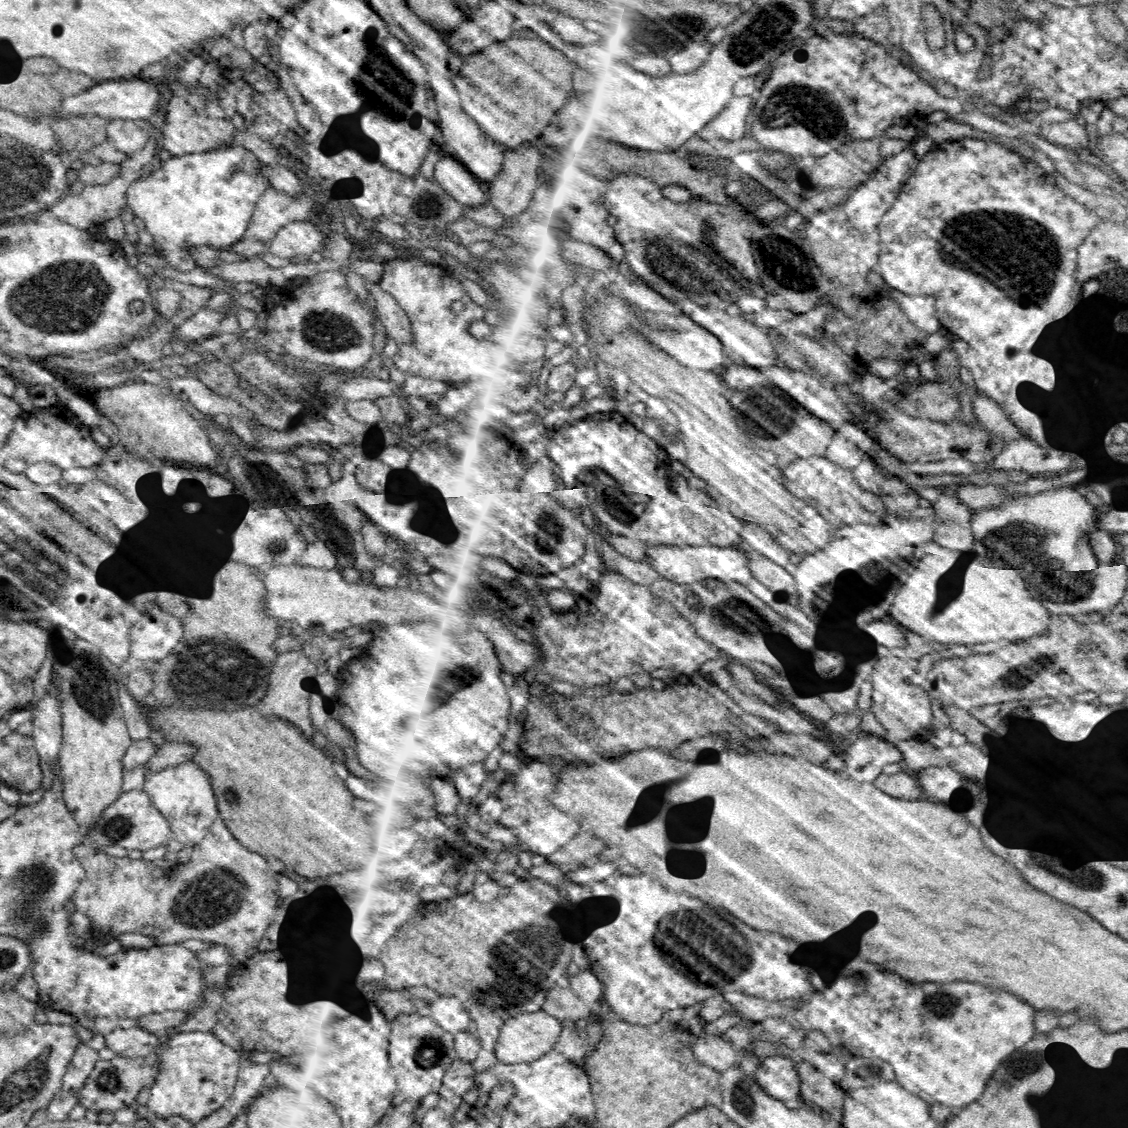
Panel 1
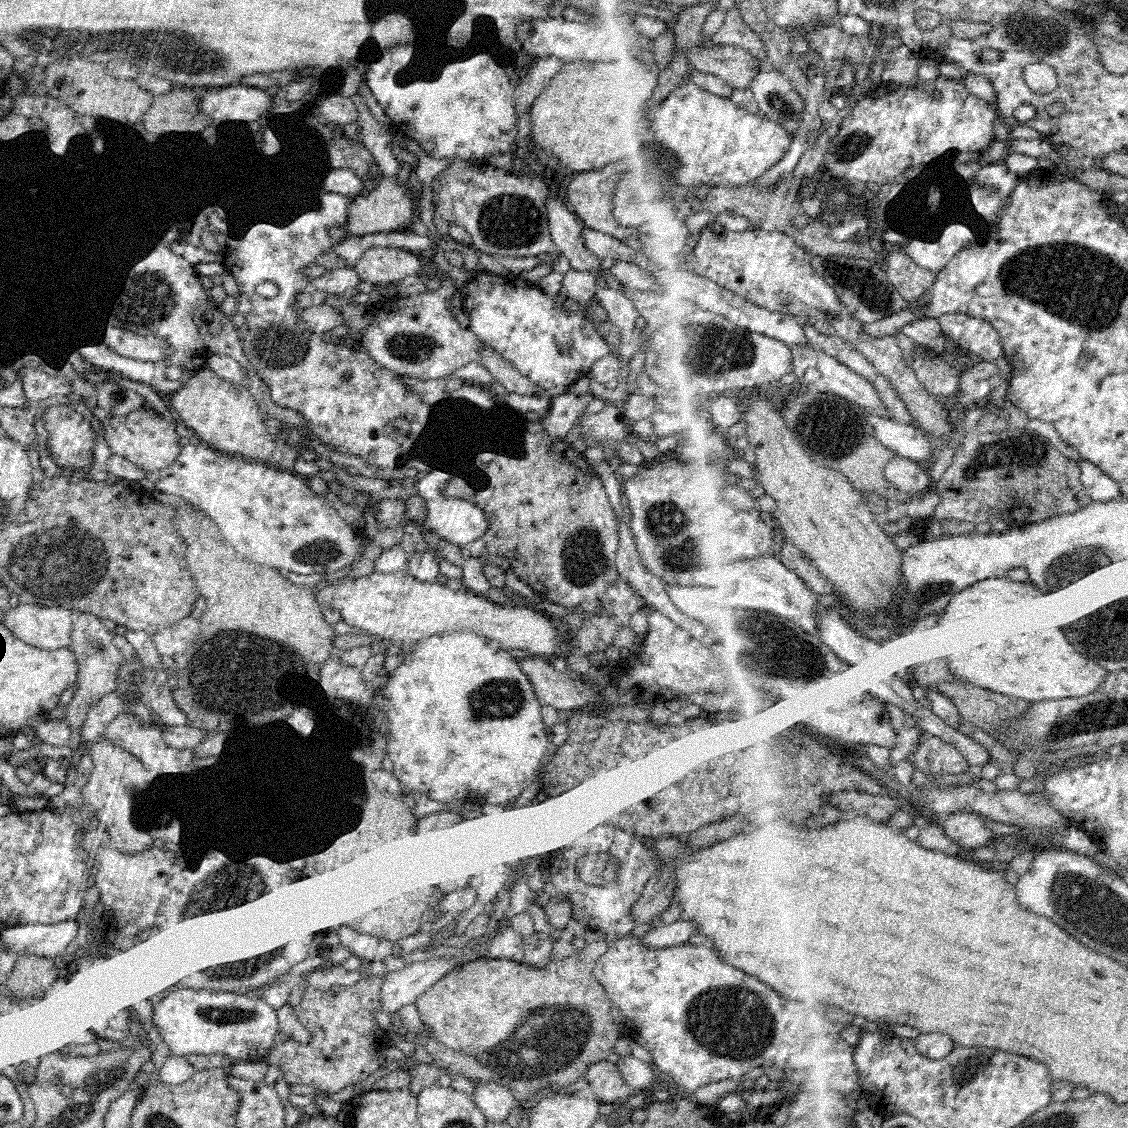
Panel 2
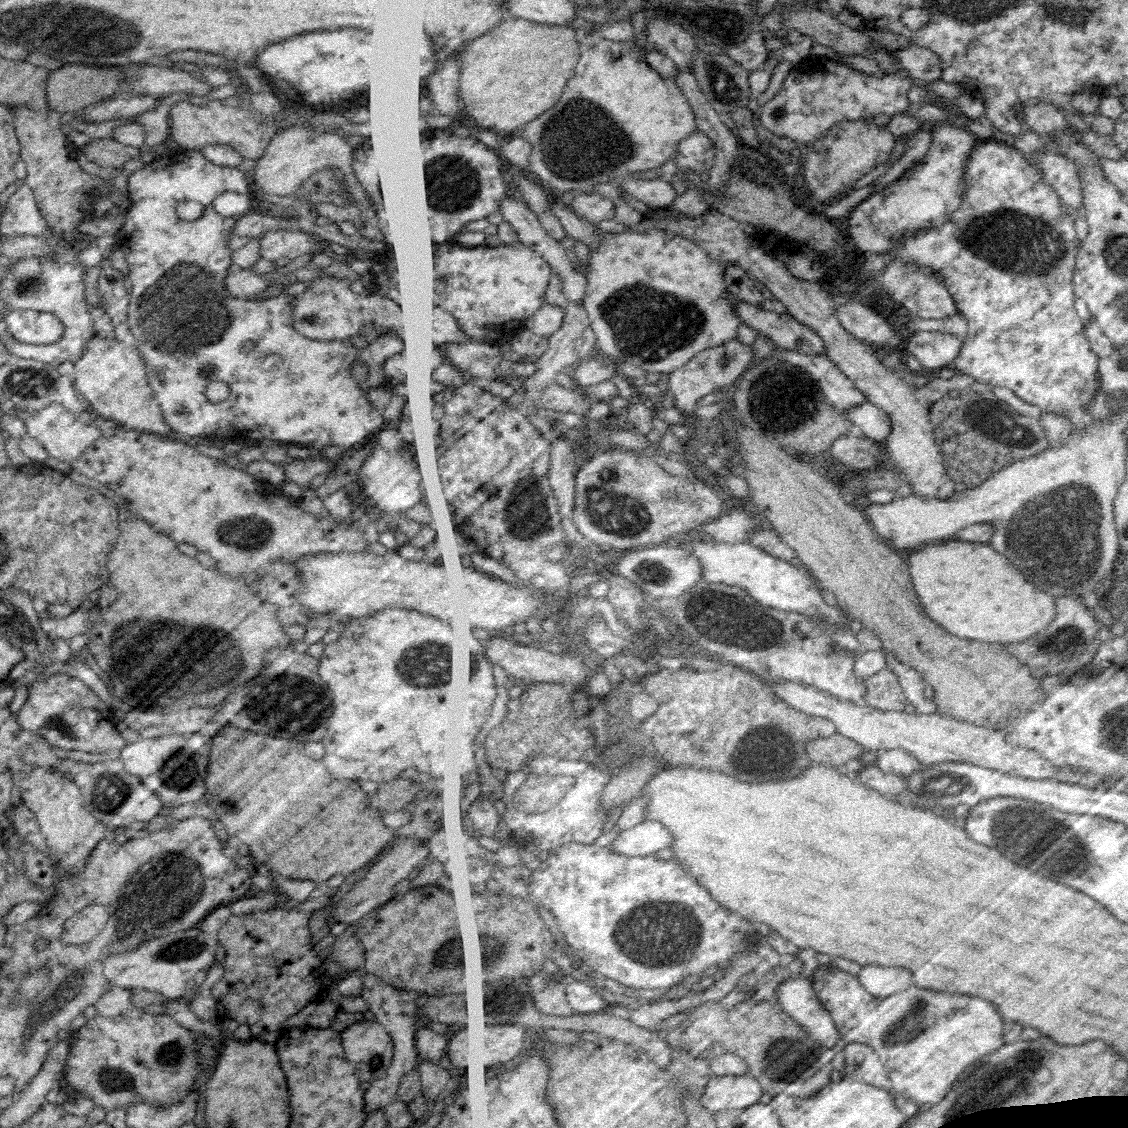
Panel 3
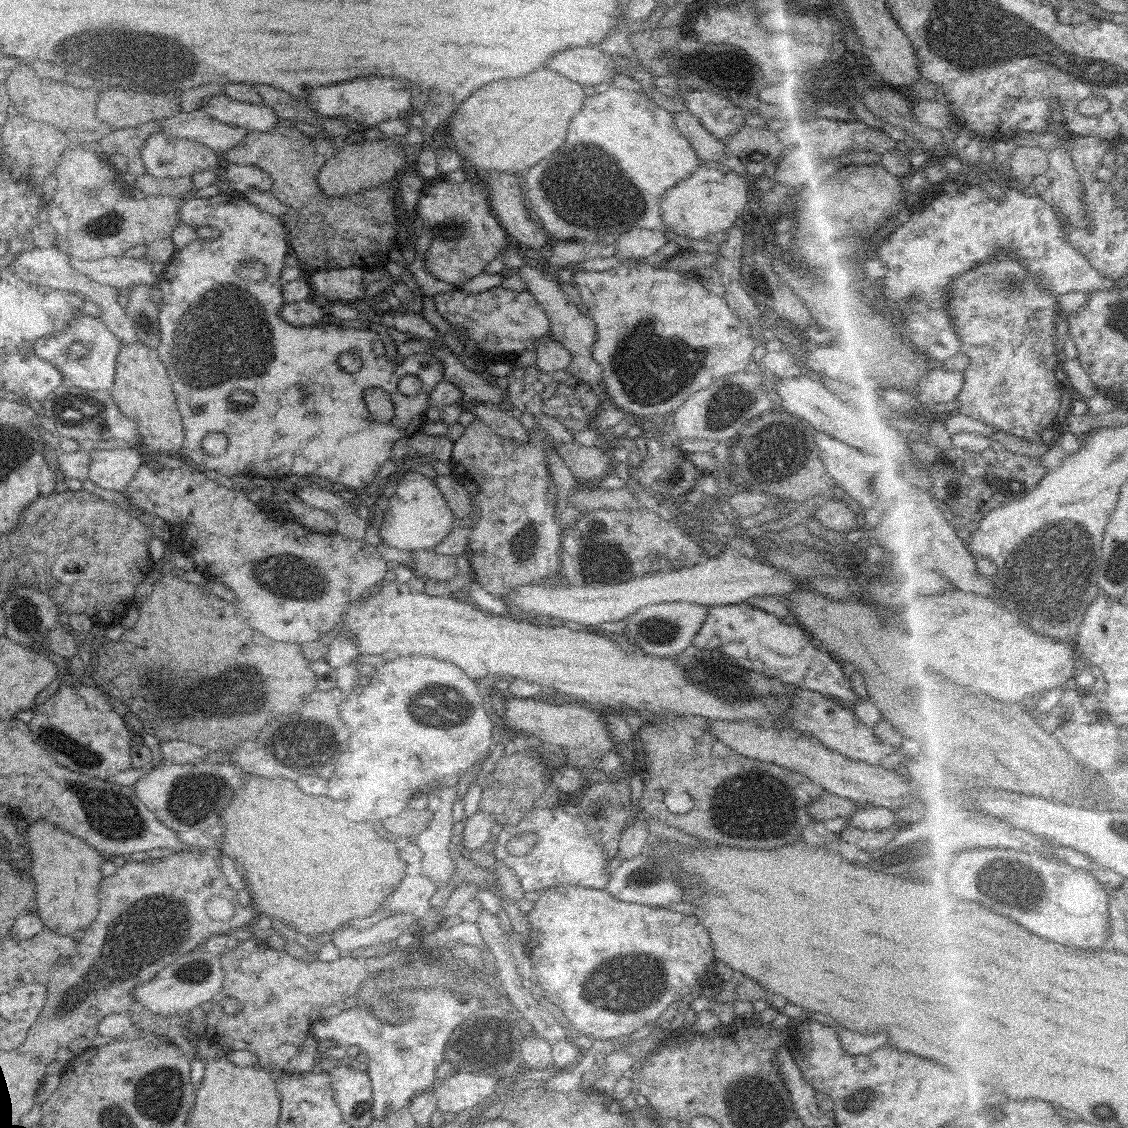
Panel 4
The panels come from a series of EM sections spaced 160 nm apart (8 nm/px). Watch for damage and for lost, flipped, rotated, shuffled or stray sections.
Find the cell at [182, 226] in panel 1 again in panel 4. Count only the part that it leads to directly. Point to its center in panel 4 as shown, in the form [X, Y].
[219, 334]

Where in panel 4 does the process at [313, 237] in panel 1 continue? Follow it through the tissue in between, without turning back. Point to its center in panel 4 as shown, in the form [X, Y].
[347, 285]

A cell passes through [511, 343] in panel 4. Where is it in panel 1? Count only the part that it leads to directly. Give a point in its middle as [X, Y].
[444, 350]

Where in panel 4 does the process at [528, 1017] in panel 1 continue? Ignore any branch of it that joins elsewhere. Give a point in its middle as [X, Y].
[454, 1094]

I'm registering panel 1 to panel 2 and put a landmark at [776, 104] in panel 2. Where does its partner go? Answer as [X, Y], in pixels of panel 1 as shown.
[699, 74]

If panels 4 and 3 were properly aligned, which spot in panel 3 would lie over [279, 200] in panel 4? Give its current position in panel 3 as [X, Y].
[239, 167]

